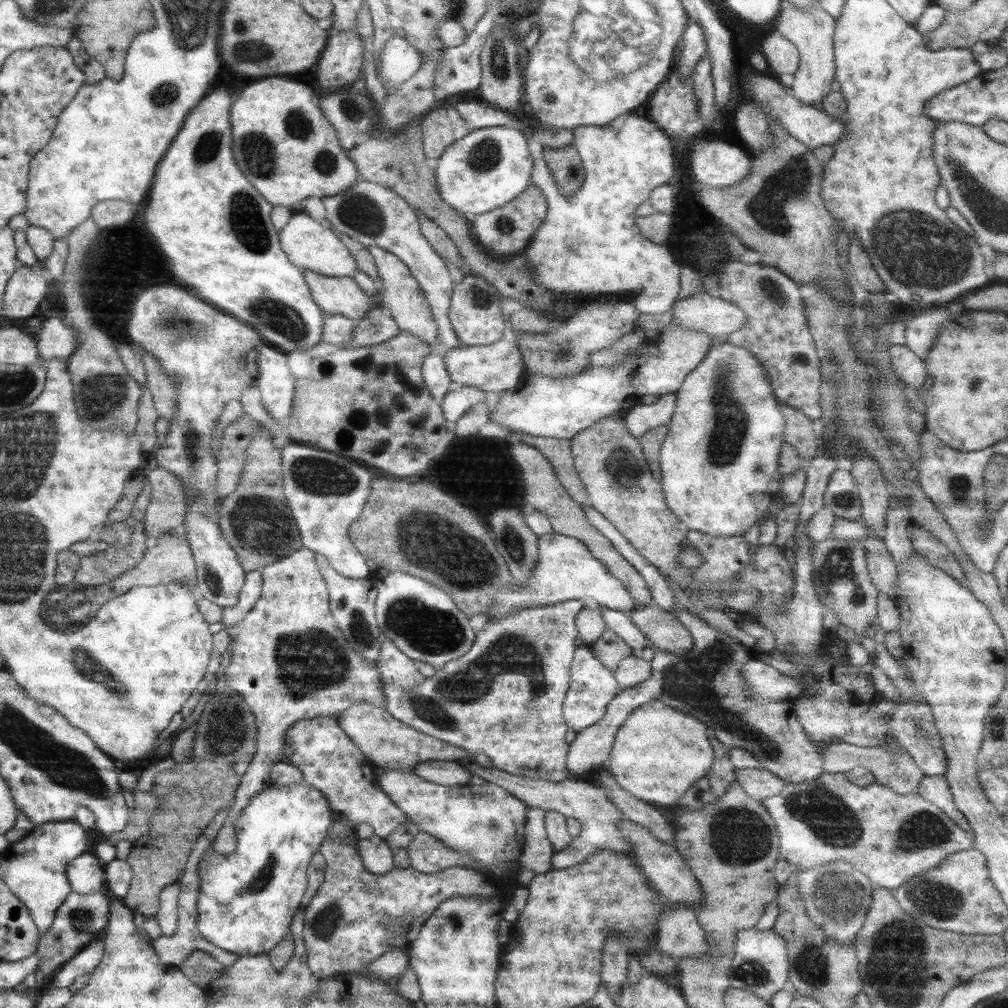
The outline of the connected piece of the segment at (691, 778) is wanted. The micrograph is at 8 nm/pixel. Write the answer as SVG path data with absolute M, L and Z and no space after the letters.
M650 701L632 711L616 732L606 770L619 785L651 805L676 806L694 781L707 777L713 762L710 729L698 719L662 701Z

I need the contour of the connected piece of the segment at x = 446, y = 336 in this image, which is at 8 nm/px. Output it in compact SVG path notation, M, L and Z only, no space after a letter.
M364 180L356 181L336 196L324 197L323 203L326 209L326 219L332 230L347 235L366 248L378 246L394 254L401 263L406 265L430 305L431 313L437 324L437 340L440 344L446 344L448 348L460 347L462 343L456 336L449 319L449 308L455 284L450 279L445 262L422 236L416 210L393 190Z

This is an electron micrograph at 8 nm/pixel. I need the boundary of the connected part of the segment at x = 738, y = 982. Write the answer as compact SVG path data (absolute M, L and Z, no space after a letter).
M740 929L735 934L735 952L733 961L729 964L728 979L730 987L749 990L762 1000L769 1000L782 989L788 989L792 994L795 988L789 982L789 960L785 940L771 929Z

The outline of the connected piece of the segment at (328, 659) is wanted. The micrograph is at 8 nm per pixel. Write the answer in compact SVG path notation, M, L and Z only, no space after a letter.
M303 546L300 550L263 567L261 577L263 585L256 604L238 624L225 626L234 642L232 659L224 670L226 684L242 694L244 703L256 717L258 740L256 754L240 779L228 816L209 847L219 854L232 854L237 849L236 836L234 836L235 822L244 808L250 804L250 799L258 792L262 792L271 781L270 771L276 763L280 762L282 742L286 732L292 728L292 724L320 716L339 716L356 703L369 703L386 709L381 670L377 662L371 665L363 659L362 655L354 652L346 642L343 632L338 628L329 607L329 590L319 571L315 553Z

